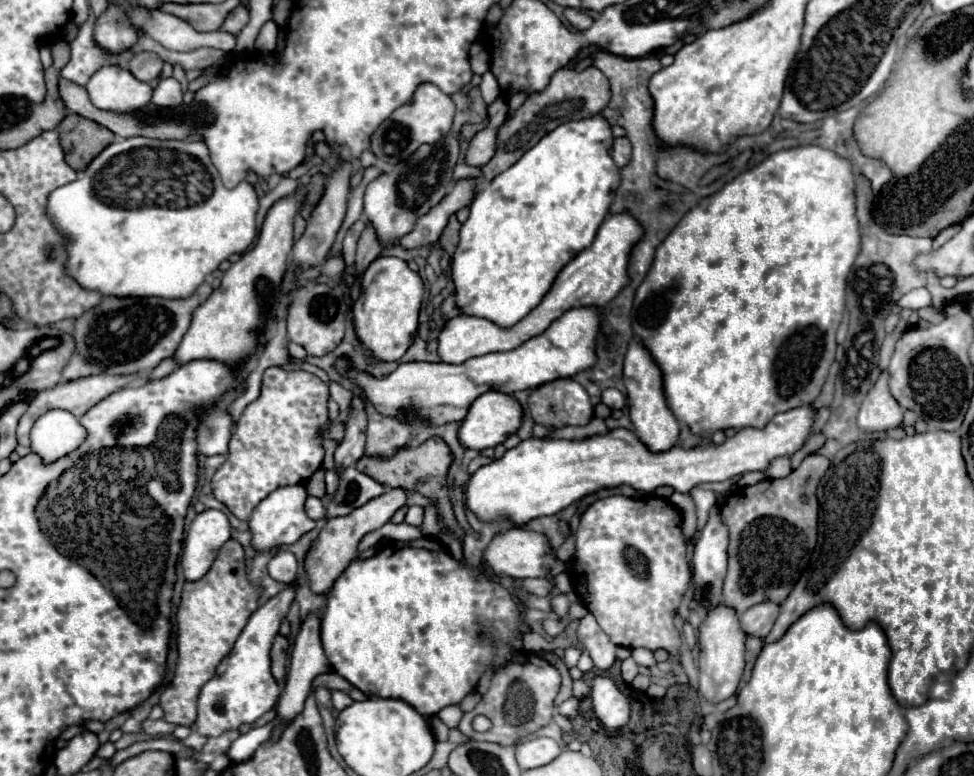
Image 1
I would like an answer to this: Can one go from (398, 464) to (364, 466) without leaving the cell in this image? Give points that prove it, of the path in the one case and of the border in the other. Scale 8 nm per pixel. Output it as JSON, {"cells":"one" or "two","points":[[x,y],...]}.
{"cells":"one","points":[[362,463]]}

